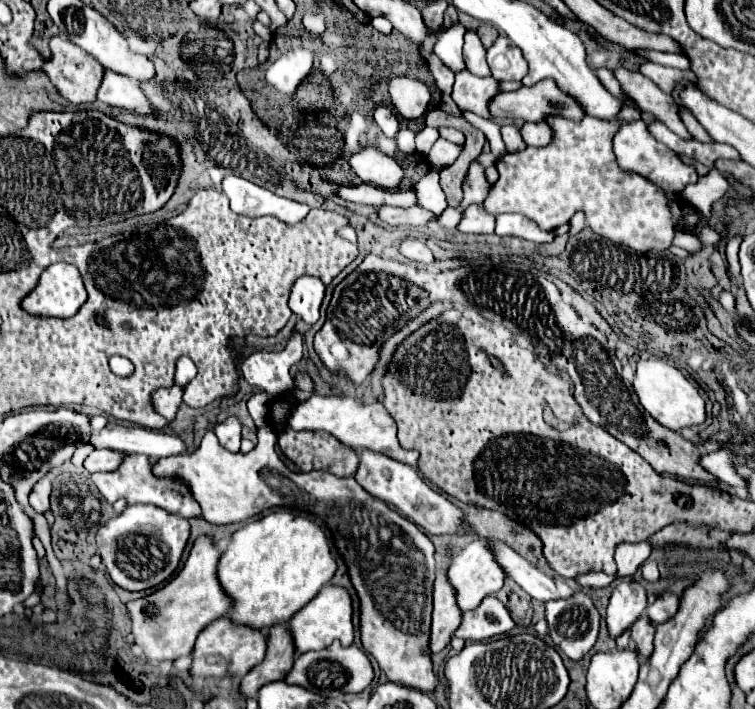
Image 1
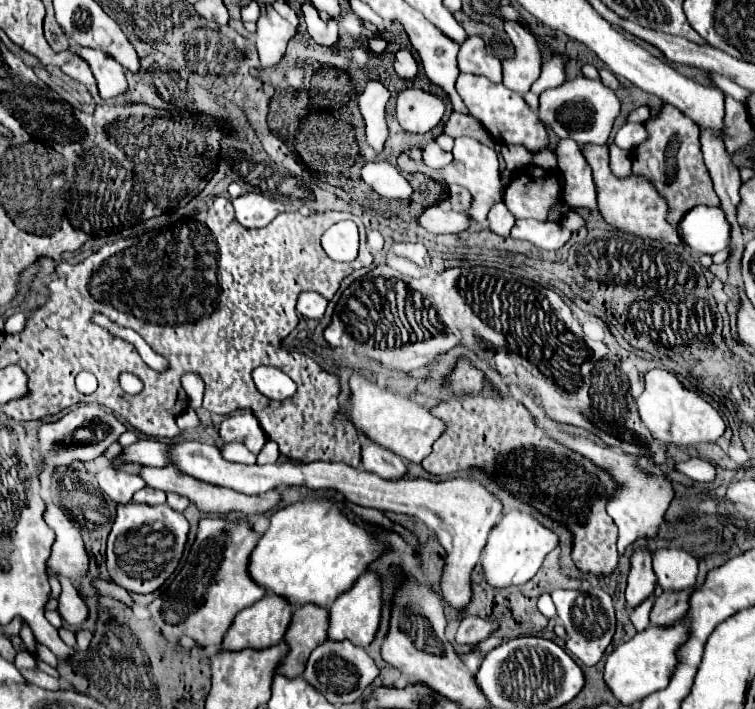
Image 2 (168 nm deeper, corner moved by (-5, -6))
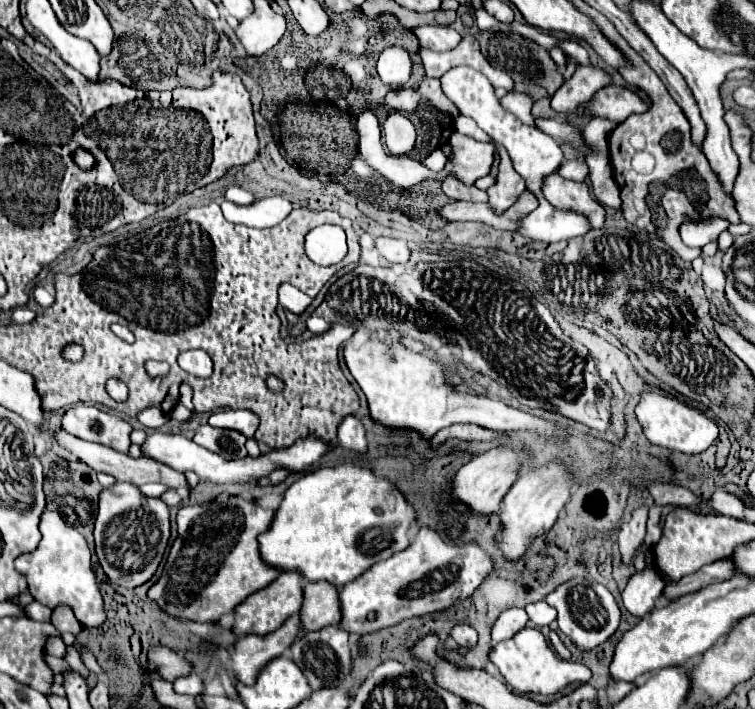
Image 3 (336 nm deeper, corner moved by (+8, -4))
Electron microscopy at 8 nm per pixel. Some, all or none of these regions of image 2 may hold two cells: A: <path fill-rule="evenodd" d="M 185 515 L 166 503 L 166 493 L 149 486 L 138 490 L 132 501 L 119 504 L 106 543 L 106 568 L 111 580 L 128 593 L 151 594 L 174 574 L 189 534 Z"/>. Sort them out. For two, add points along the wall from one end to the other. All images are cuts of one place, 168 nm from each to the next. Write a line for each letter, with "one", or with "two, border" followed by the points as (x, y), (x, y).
A: two, border (131, 501), (145, 504), (165, 503)

